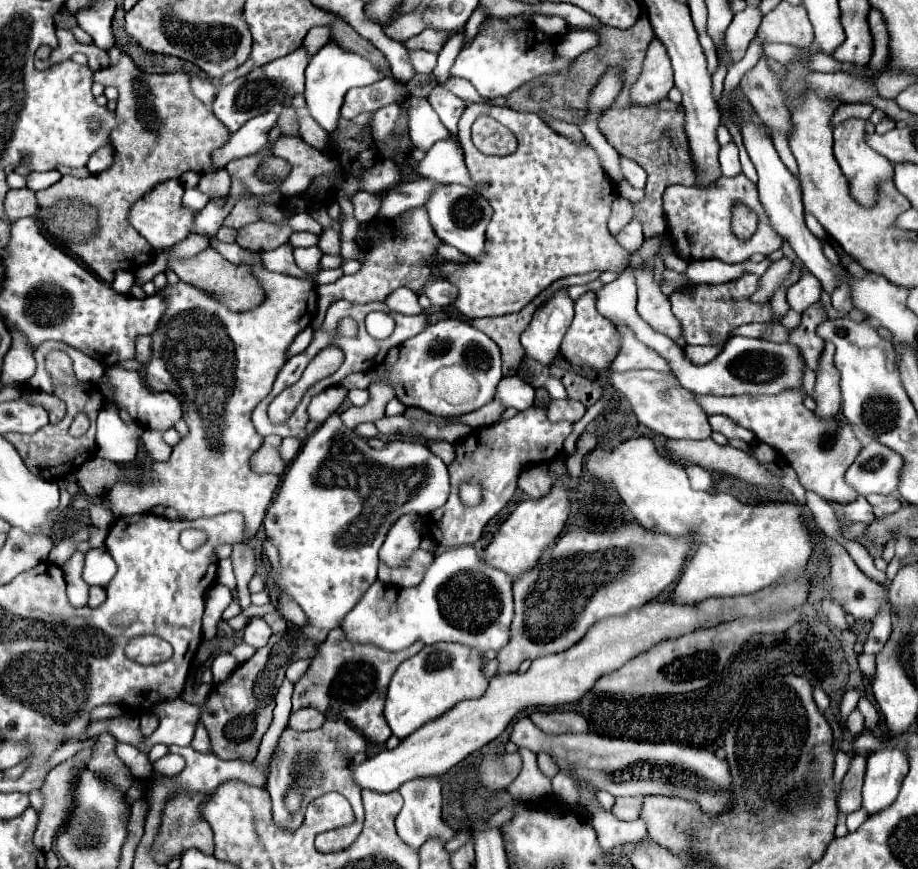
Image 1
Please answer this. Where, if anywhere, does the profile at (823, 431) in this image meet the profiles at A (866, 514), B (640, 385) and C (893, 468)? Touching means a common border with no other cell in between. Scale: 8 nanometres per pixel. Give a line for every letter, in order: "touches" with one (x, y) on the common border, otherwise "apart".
A: touches (847, 502)
B: touches (701, 406)
C: touches (847, 469)

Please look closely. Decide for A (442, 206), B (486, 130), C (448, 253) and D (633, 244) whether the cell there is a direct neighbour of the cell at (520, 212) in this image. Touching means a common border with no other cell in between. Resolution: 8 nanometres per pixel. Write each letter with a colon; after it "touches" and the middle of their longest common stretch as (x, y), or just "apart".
A: touches (487, 225)
B: touches (501, 124)
C: touches (453, 261)
D: touches (620, 244)

